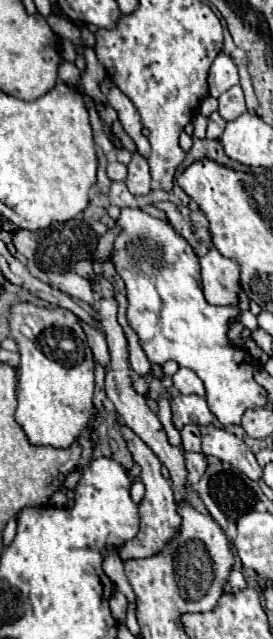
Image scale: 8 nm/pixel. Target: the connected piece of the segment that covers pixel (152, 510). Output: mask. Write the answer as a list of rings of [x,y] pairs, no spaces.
[[[117,419],[121,425],[121,435],[127,441],[129,451],[133,453],[133,459],[137,461],[137,465],[141,465],[141,479],[145,483],[145,497],[139,503],[139,515],[141,515],[141,529],[137,533],[135,539],[127,541],[123,545],[123,549],[119,551],[119,557],[123,561],[131,561],[131,559],[143,559],[143,557],[153,557],[159,555],[167,543],[177,535],[179,525],[181,525],[181,517],[177,513],[177,501],[175,501],[175,493],[169,485],[167,479],[163,479],[161,475],[161,461],[155,457],[155,453],[133,433],[133,429],[129,429],[121,419]]]

